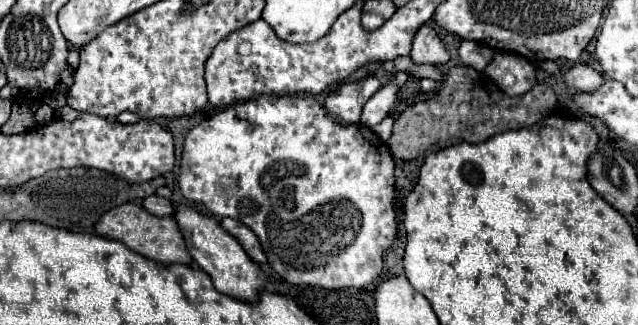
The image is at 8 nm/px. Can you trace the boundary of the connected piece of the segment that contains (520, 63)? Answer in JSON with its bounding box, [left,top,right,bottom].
[485,52,537,96]

